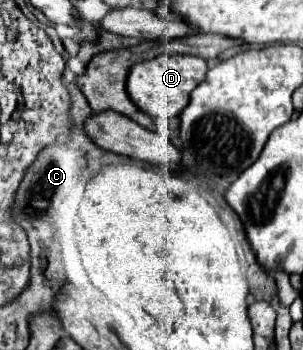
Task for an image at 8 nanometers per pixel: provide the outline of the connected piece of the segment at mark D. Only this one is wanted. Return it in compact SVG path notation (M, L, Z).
M159 56L133 66L127 78L127 92L131 100L151 118L177 118L189 104L191 90L205 80L205 74L207 62L199 56Z

